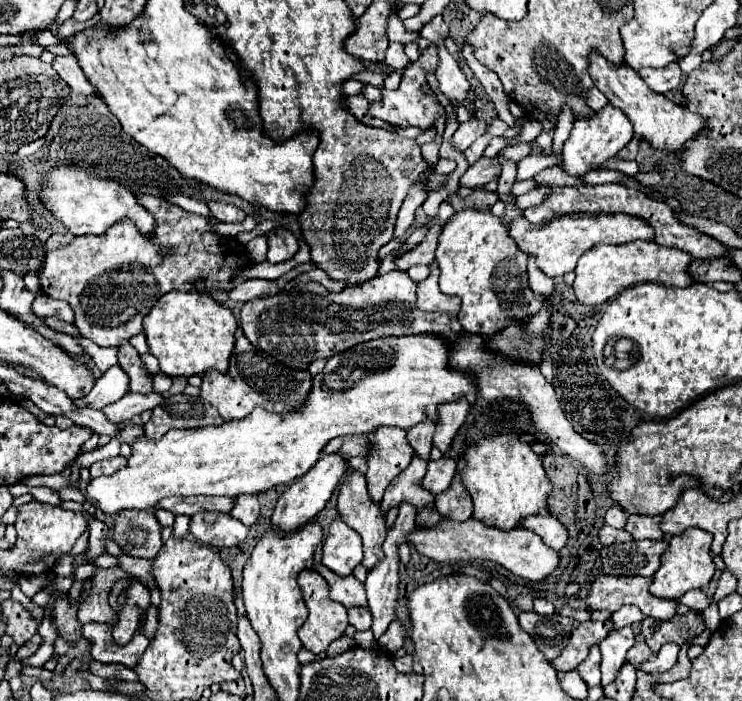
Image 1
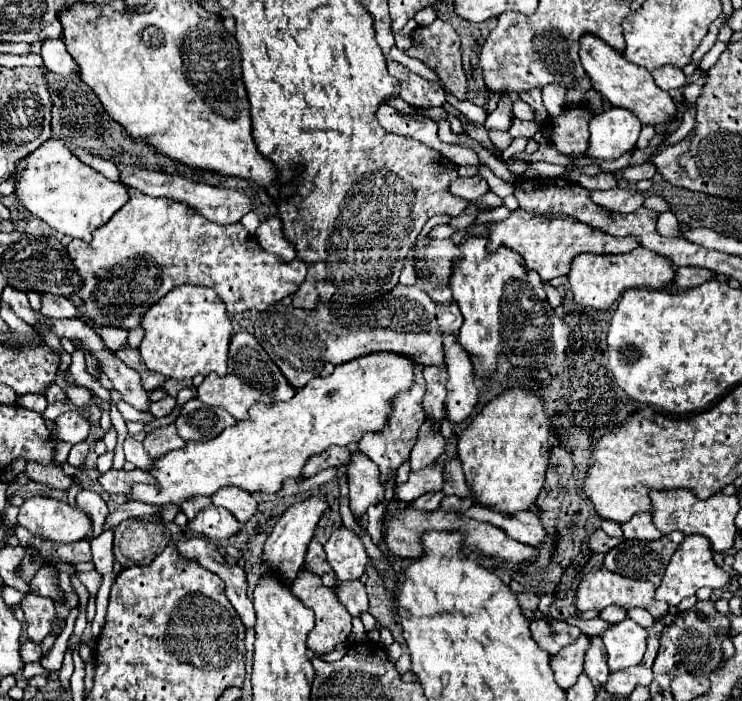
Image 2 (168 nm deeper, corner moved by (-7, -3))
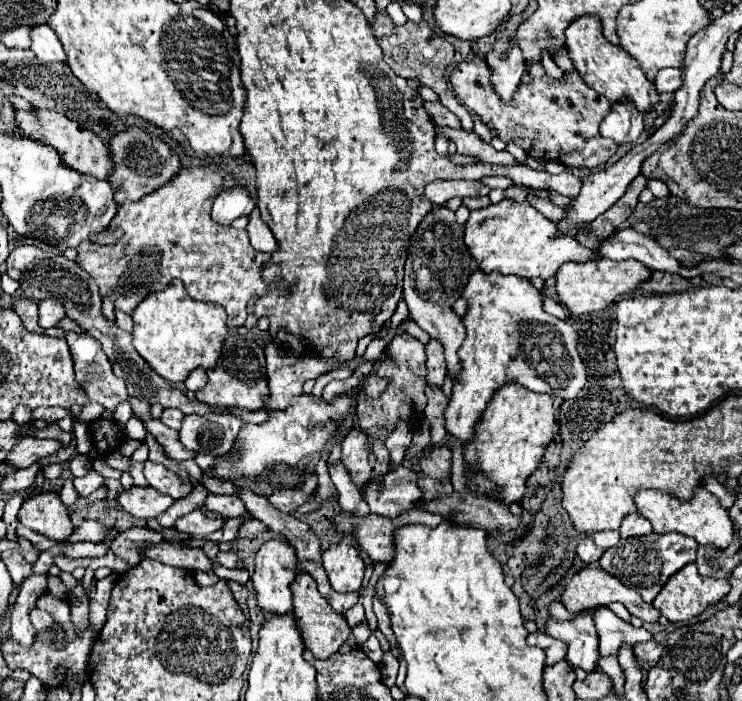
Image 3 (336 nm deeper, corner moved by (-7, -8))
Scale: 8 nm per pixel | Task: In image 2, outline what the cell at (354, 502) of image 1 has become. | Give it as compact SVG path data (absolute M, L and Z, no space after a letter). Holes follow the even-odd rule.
M355 451L351 455L347 477L349 477L349 507L353 517L363 517L369 505L383 503L385 493L379 483L379 469L363 453Z

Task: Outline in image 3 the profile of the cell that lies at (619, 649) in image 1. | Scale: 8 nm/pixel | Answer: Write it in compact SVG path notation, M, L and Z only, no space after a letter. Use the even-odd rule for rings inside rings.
M599 606L599 610L593 610L593 620L599 634L599 656L617 654L623 642L637 644L641 640L653 638L645 628L633 628L629 622L617 618L607 606Z

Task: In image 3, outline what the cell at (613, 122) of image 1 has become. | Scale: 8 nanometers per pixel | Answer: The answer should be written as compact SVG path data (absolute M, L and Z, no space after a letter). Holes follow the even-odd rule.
M621 100L611 106L611 112L603 118L601 136L615 140L617 144L635 142L643 132L643 114L631 100Z

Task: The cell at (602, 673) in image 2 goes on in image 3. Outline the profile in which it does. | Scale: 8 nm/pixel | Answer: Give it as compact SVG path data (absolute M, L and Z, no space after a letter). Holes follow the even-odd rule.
M589 610L579 612L573 620L549 618L545 632L567 644L565 660L571 666L579 666L585 672L595 672L599 660L599 638L593 626L593 616Z

